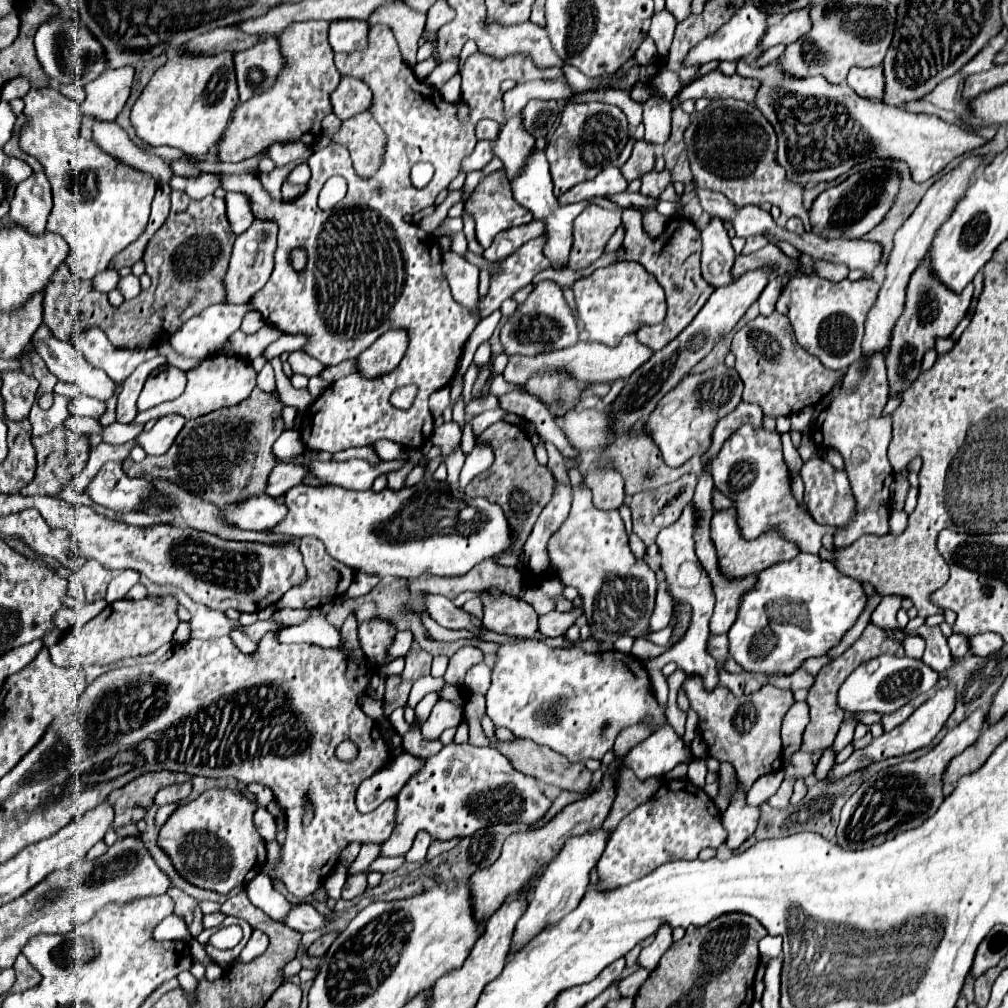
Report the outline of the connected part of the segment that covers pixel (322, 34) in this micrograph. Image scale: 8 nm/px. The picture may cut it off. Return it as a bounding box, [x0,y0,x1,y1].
[218,20,342,162]

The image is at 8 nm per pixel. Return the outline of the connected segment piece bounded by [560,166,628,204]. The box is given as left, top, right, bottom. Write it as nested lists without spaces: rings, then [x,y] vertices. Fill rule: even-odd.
[[[606,166],[594,180],[586,180],[570,188],[566,194],[560,196],[560,204],[574,204],[582,200],[590,200],[594,196],[606,196],[616,192],[626,192],[628,182],[624,180],[622,172],[616,166]]]

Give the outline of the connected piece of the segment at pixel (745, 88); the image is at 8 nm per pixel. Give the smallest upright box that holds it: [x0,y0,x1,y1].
[678,70,760,104]

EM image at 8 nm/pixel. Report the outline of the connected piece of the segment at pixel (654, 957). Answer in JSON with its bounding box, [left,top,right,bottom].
[638,926,672,970]

